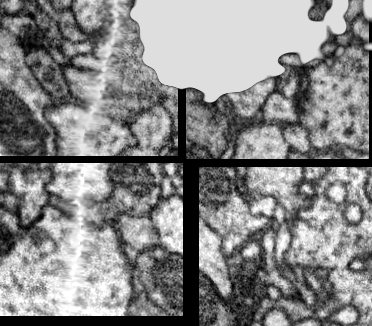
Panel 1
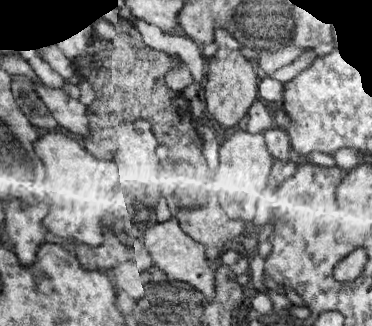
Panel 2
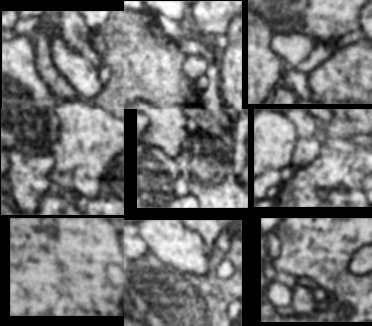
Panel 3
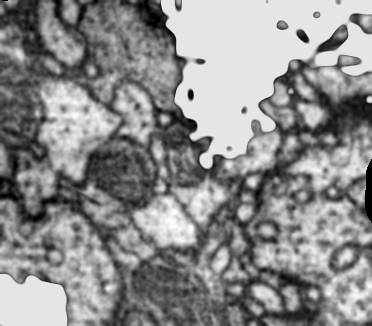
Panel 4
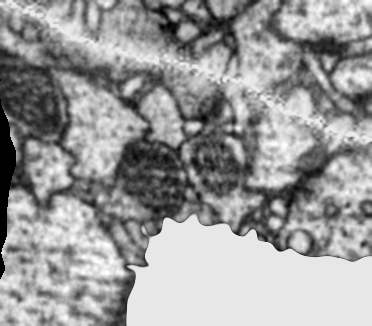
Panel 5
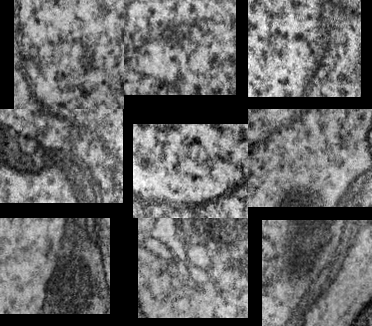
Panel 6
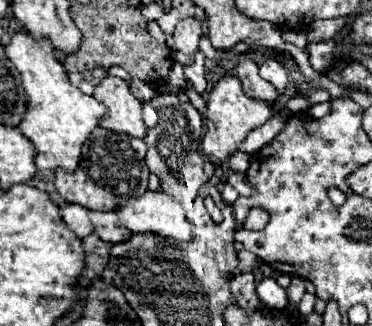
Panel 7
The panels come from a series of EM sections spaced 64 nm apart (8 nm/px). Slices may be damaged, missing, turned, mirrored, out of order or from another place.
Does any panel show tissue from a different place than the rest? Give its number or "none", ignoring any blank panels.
6

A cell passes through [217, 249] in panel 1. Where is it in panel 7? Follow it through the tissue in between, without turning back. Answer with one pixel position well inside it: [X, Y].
[155, 215]

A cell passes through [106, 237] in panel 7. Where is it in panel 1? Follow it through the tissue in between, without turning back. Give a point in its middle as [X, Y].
[139, 232]

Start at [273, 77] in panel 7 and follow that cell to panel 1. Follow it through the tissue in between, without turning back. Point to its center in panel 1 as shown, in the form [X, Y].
[279, 110]

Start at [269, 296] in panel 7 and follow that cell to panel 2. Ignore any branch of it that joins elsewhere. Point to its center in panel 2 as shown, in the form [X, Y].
[261, 303]

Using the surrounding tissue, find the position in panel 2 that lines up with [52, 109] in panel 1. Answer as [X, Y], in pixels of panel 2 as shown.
[42, 146]

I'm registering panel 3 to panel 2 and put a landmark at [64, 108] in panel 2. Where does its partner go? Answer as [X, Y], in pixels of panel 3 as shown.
[85, 82]

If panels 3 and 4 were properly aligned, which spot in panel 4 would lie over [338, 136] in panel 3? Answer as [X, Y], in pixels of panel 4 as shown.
[323, 139]

